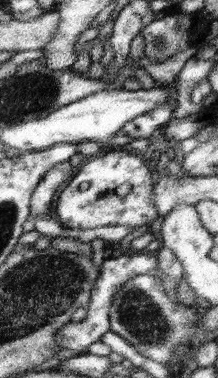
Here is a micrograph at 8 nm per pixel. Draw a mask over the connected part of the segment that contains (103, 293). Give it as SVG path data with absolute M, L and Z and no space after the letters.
M138 251L134 255L120 254L114 257L107 257L100 266L100 274L94 280L94 288L90 290L90 299L87 305L88 312L82 321L69 322L60 331L57 331L56 341L60 347L70 351L82 351L86 353L88 347L97 341L101 341L108 331L112 330L112 317L110 306L113 305L114 297L122 288L124 282L130 281L137 275L153 275L158 277L158 257L156 252L147 253Z

